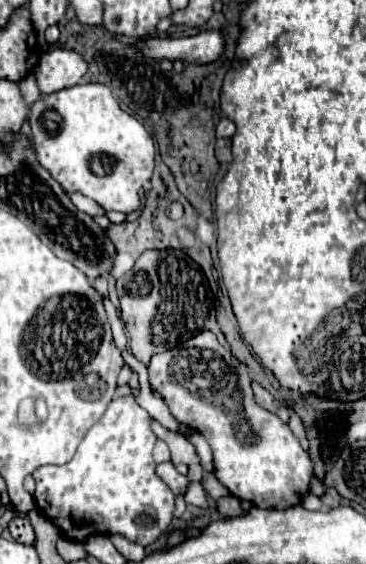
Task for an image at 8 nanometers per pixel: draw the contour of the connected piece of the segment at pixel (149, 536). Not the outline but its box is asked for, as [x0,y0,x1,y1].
[31,395,175,545]

